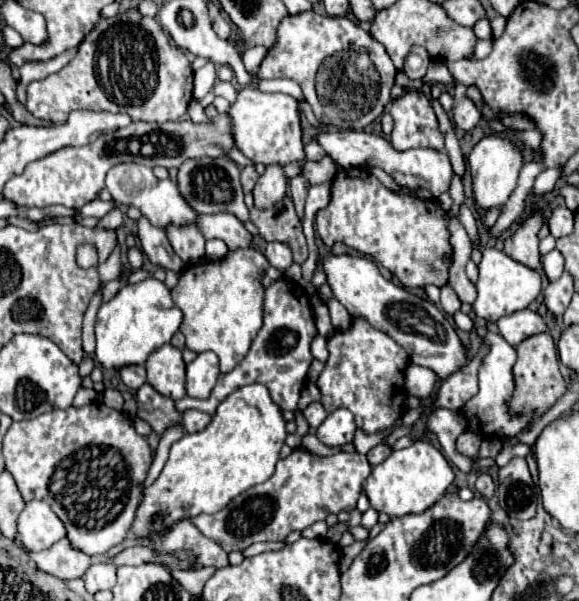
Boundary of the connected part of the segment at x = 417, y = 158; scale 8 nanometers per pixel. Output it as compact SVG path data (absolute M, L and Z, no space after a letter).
M326 130L326 132L316 136L316 142L342 168L352 168L352 166L360 166L362 162L368 162L370 166L380 166L382 170L392 174L394 180L400 186L404 186L404 188L420 186L420 188L428 190L434 198L448 192L448 186L450 186L450 180L452 180L452 166L450 166L448 154L436 152L436 150L430 150L430 148L398 152L398 150L392 148L392 144L386 138L382 138L374 132L368 134L364 130L336 130L336 132Z

